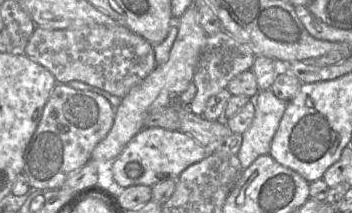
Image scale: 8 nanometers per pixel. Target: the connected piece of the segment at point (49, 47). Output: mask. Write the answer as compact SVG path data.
M122 25L73 30L52 30L36 26L24 54L49 70L57 83L77 80L103 89L121 99L157 66L154 46Z

